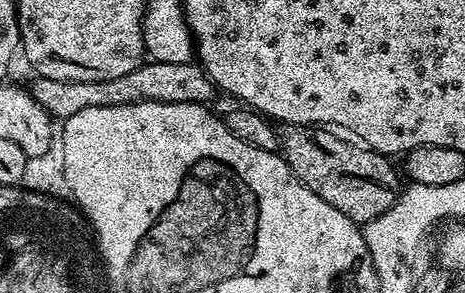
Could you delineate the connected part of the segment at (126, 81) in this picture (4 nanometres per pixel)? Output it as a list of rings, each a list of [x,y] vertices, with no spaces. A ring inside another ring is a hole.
[[[143,62],[139,68],[132,70],[132,74],[123,74],[121,78],[108,78],[100,82],[76,82],[75,80],[57,80],[47,76],[35,75],[34,81],[28,84],[28,90],[44,106],[44,110],[52,118],[59,116],[59,121],[72,118],[72,114],[80,114],[80,110],[89,110],[92,106],[122,106],[135,104],[136,102],[192,102],[193,104],[209,105],[210,99],[216,96],[214,83],[210,81],[208,74],[201,64],[191,62]]]

